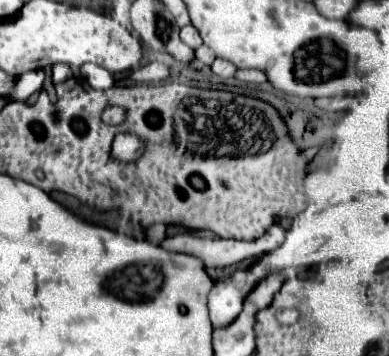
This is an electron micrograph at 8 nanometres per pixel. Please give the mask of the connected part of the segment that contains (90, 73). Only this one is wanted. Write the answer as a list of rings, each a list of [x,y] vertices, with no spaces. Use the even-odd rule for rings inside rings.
[[[84,63],[80,67],[80,73],[84,75],[84,79],[94,87],[94,89],[110,89],[114,85],[114,77],[108,69],[94,65],[94,63]]]

